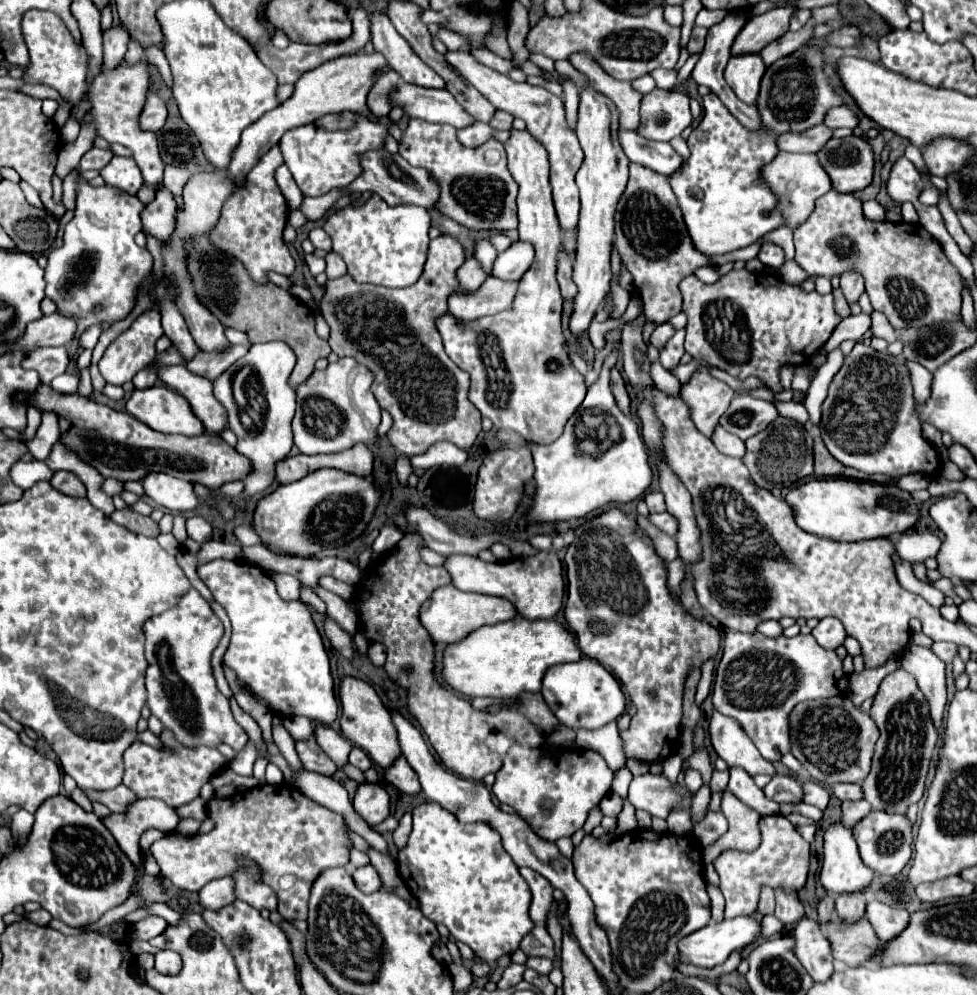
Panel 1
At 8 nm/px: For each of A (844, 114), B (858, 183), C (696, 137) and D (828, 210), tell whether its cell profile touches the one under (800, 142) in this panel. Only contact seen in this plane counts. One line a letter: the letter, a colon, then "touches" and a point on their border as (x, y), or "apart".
A: touches (828, 126)
B: touches (825, 145)
C: touches (795, 132)
D: apart

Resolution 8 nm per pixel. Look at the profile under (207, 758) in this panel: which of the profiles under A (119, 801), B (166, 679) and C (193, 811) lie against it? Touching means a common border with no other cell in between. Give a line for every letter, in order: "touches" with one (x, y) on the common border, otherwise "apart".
A: touches (130, 789)
B: touches (187, 745)
C: touches (188, 802)

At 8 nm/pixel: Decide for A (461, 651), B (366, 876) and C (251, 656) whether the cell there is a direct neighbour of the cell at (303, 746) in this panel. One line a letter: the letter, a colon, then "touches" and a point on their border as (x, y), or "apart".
A: apart
B: apart
C: apart

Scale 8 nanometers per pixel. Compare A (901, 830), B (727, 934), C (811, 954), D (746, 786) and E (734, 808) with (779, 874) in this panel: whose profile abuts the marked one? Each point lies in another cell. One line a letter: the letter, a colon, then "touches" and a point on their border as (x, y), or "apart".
A: apart
B: touches (738, 915)
C: apart
D: touches (771, 815)
E: touches (744, 851)

